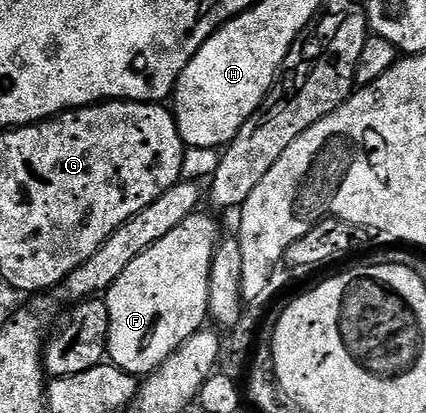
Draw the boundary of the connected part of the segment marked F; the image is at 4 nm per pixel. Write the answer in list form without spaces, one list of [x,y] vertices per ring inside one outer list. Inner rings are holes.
[[[204,212],[193,214],[179,228],[167,232],[159,244],[151,244],[143,256],[131,260],[123,276],[111,284],[104,295],[109,313],[109,349],[107,358],[112,365],[134,376],[148,376],[158,370],[188,338],[206,325],[209,318],[209,277],[211,260],[217,251],[217,222]]]

